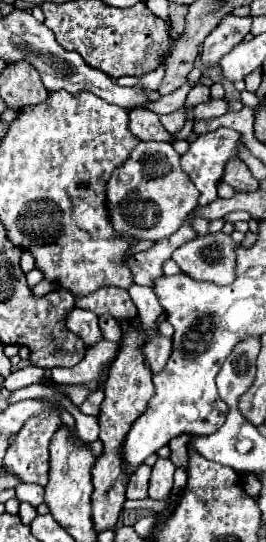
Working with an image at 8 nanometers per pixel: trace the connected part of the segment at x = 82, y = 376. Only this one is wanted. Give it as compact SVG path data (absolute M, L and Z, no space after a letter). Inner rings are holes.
M100 340L96 342L96 346L86 348L86 354L78 366L54 368L52 380L64 386L86 386L90 392L96 392L100 388L98 378L102 376L104 368L116 360L116 356L118 356L118 344Z

